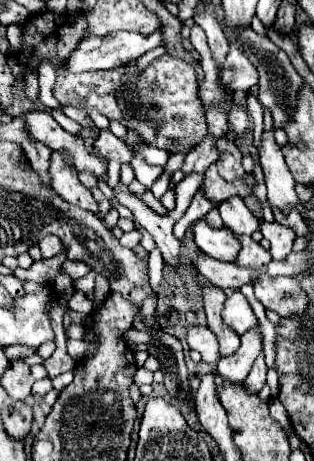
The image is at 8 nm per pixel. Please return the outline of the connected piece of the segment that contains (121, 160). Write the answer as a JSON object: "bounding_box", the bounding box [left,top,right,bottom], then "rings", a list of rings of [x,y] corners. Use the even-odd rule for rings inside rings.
{"bounding_box":[94,129,133,189],"rings":[[[100,129],[98,141],[94,147],[96,147],[97,154],[107,160],[107,184],[114,189],[120,181],[120,166],[130,163],[133,153],[108,129]]]}

